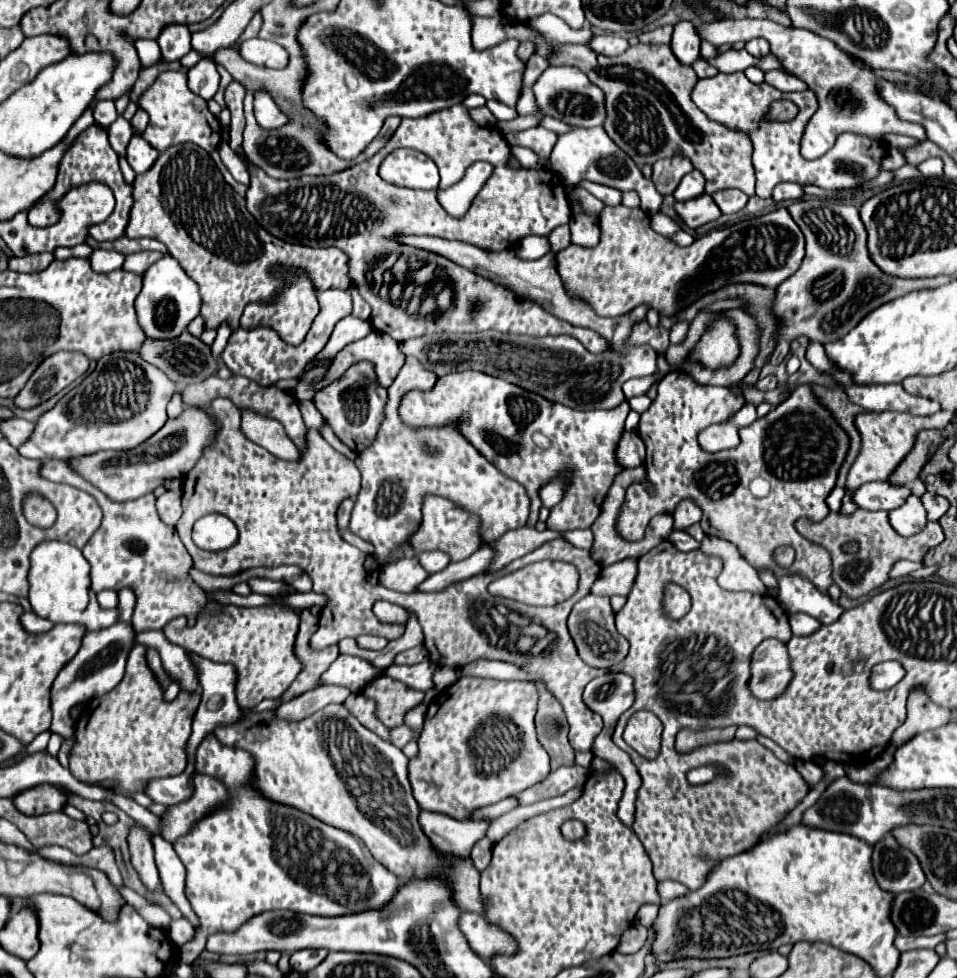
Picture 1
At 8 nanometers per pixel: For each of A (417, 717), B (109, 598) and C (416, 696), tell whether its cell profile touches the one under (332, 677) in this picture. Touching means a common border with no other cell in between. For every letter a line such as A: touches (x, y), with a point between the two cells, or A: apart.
A: apart
B: apart
C: touches (370, 680)

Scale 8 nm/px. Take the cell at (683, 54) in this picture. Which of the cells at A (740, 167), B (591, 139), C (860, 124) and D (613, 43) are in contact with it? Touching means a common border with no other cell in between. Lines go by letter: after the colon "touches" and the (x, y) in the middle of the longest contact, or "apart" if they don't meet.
A: touches (677, 57)
B: apart
C: touches (697, 32)
D: apart

